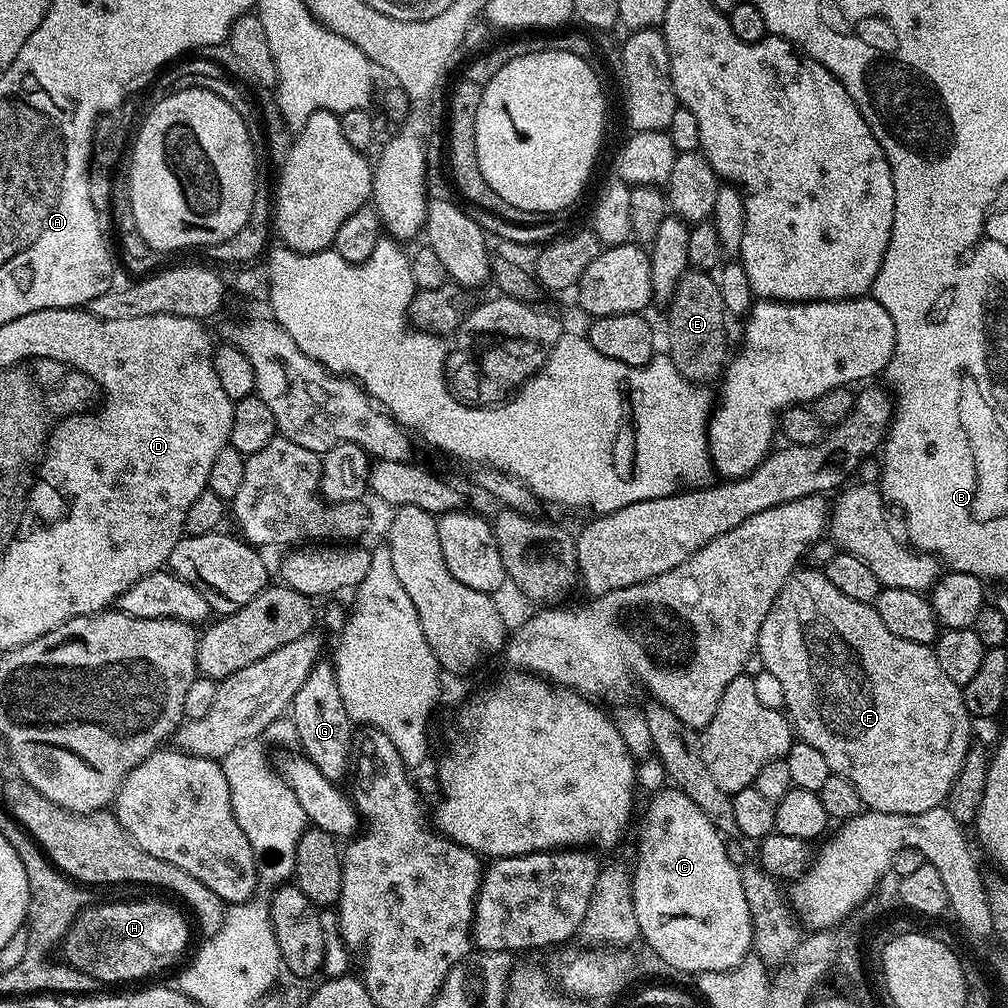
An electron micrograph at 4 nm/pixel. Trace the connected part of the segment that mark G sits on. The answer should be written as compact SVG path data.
M317 662L306 674L306 682L298 686L290 705L290 719L296 727L296 740L299 751L308 757L325 778L340 782L344 775L349 775L354 760L354 722L346 714L342 694L338 694L338 678L331 663Z

